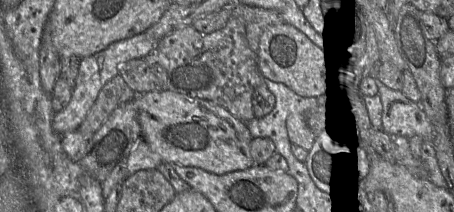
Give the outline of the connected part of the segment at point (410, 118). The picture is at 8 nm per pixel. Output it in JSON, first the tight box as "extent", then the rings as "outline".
{"extent":[379,83,433,140],"outline":[[[379,83],[382,102],[383,130],[391,136],[411,138],[415,135],[433,140],[433,126],[422,106],[406,97],[402,91]]]}

